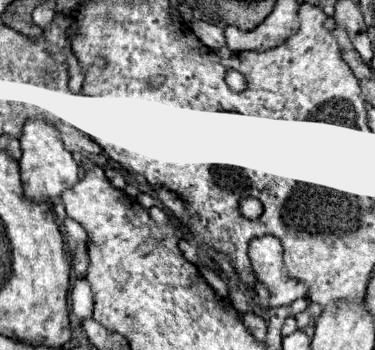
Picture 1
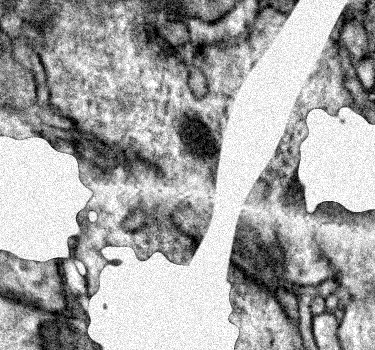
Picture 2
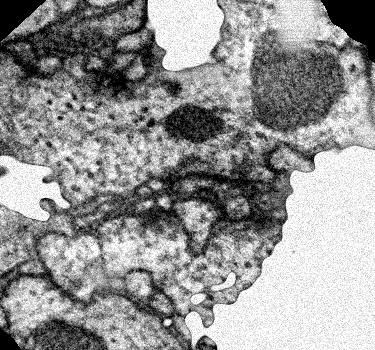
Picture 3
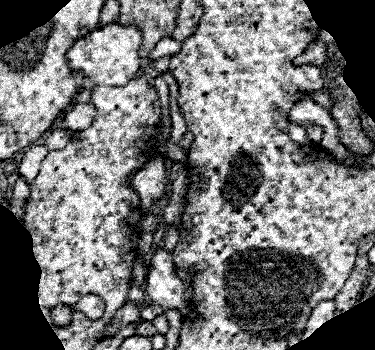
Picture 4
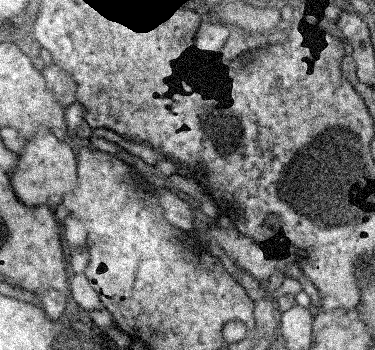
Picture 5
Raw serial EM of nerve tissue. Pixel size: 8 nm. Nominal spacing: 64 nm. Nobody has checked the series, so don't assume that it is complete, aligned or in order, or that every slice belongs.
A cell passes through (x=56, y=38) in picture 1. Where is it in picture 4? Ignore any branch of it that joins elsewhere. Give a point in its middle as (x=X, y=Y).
(x=190, y=12)

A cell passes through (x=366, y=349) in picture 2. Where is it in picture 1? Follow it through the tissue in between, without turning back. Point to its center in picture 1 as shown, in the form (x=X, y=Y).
(x=345, y=333)

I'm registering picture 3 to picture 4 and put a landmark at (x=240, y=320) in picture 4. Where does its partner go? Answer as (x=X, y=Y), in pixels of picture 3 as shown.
(x=327, y=108)

